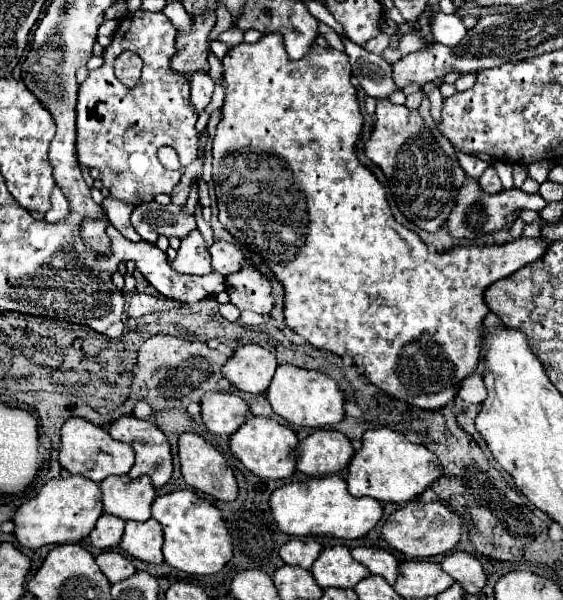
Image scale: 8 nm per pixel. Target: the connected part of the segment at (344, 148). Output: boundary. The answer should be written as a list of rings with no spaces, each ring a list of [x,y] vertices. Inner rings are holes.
[[[272,32],[272,34],[264,34],[254,44],[242,42],[230,48],[228,54],[222,58],[222,66],[224,66],[224,80],[226,80],[226,98],[222,106],[222,120],[216,128],[216,136],[212,142],[214,186],[216,186],[216,198],[218,198],[218,210],[220,210],[218,214],[220,224],[234,238],[240,240],[240,248],[248,248],[250,252],[258,254],[272,268],[276,278],[284,284],[284,290],[286,290],[284,316],[286,316],[286,324],[296,334],[308,340],[314,348],[326,348],[338,356],[352,356],[354,364],[364,368],[366,378],[372,384],[376,384],[380,390],[388,392],[390,396],[398,400],[406,400],[408,404],[414,404],[424,410],[444,408],[458,394],[460,382],[466,376],[470,376],[478,366],[480,350],[482,350],[482,320],[488,314],[488,306],[484,304],[484,290],[492,282],[504,276],[510,276],[516,270],[536,262],[546,252],[546,242],[542,238],[518,238],[502,246],[458,246],[440,254],[440,252],[430,252],[428,246],[420,242],[418,234],[398,224],[386,202],[384,186],[356,158],[354,144],[358,140],[358,134],[362,132],[362,112],[358,108],[356,88],[350,82],[352,74],[350,74],[350,62],[346,54],[328,46],[322,48],[314,44],[302,60],[290,62],[284,50],[282,34]]]

